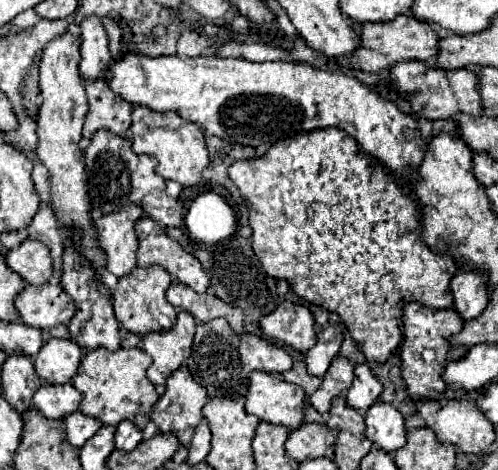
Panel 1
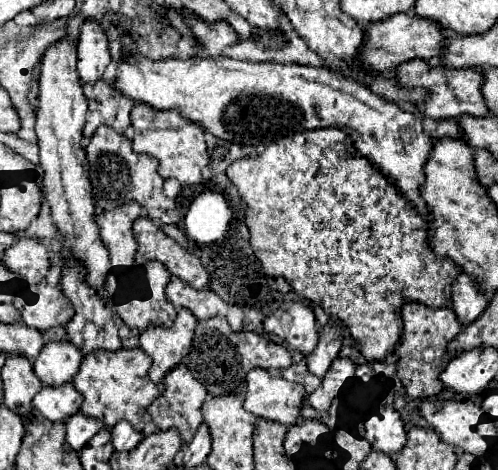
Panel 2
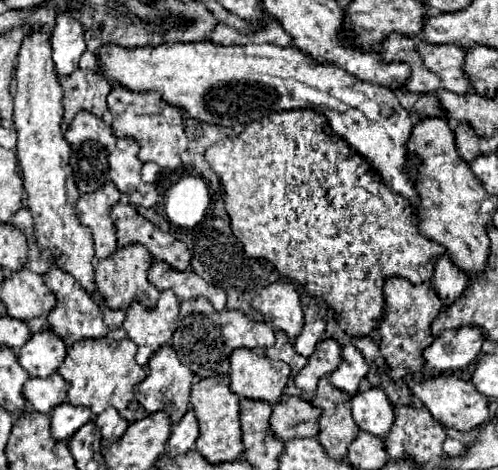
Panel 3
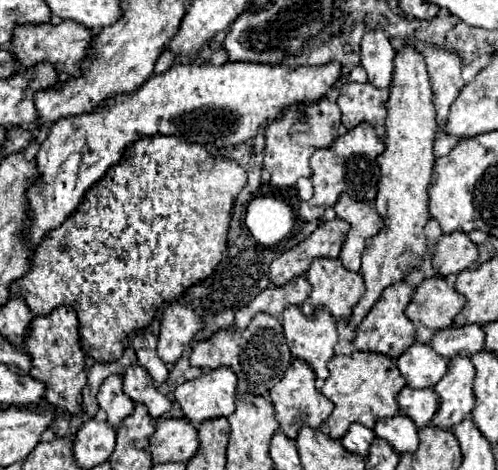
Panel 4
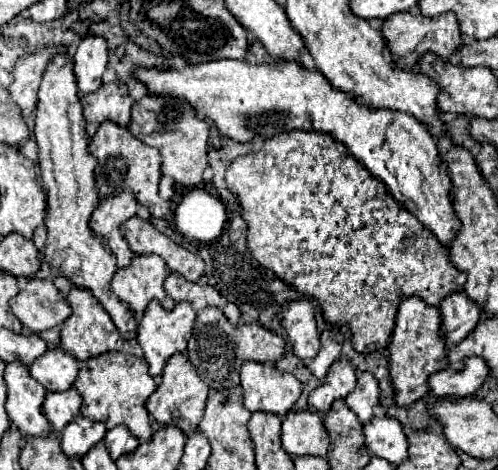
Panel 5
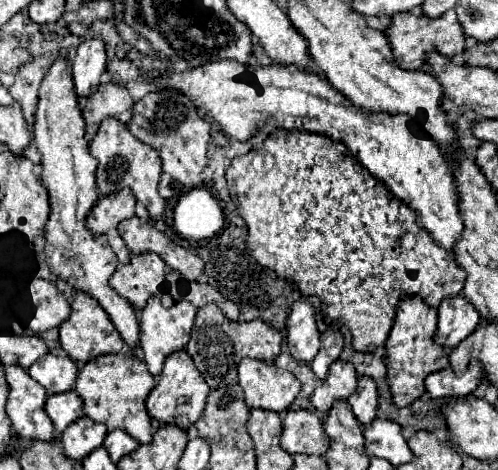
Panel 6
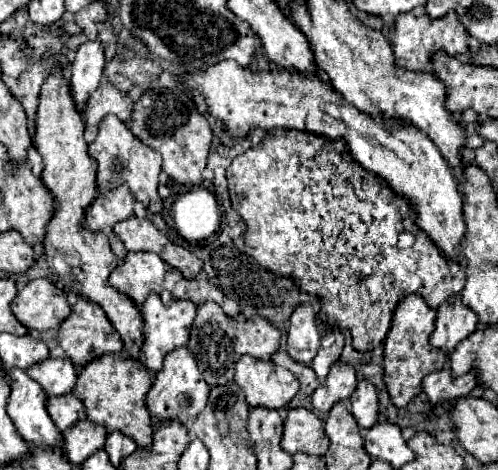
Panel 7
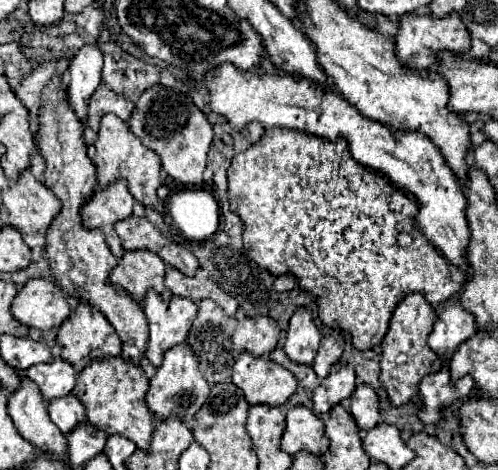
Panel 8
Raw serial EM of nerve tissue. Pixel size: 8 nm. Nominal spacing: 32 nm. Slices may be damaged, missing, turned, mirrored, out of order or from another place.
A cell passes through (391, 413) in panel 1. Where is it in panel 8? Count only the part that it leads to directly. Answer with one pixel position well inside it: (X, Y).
(385, 444)

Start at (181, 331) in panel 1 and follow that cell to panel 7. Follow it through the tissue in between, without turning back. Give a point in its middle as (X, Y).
(167, 327)

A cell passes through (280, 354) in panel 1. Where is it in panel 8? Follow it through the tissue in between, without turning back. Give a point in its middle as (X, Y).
(216, 339)

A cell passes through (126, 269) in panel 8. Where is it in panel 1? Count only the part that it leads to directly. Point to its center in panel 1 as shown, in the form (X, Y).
(140, 303)

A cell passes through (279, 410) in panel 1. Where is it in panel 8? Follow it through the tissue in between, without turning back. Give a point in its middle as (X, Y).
(263, 381)

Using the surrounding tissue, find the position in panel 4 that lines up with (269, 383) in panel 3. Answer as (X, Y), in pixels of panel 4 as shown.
(196, 406)

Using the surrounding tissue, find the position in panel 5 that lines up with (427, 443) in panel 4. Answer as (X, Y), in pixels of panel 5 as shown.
(52, 445)

